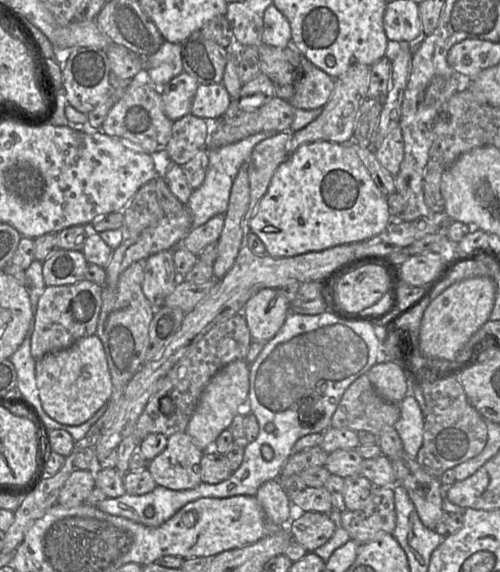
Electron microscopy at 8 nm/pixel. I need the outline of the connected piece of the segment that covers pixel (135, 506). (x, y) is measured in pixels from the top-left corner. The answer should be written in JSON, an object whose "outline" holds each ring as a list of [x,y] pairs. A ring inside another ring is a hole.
{"outline":[[[327,311],[318,315],[289,312],[282,328],[264,344],[250,364],[248,411],[256,416],[259,433],[254,441],[245,444],[239,468],[217,484],[202,482],[186,490],[157,485],[143,495],[125,493],[116,498],[107,497],[97,508],[145,526],[158,527],[183,506],[199,498],[255,496],[263,483],[278,479],[298,439],[307,434],[323,433],[331,427],[331,418],[345,390],[381,359],[380,343],[381,329],[373,324],[345,321]],[[269,422],[275,425],[273,432],[265,430]],[[263,445],[271,446],[274,451],[274,457],[269,461],[262,456]]]}

